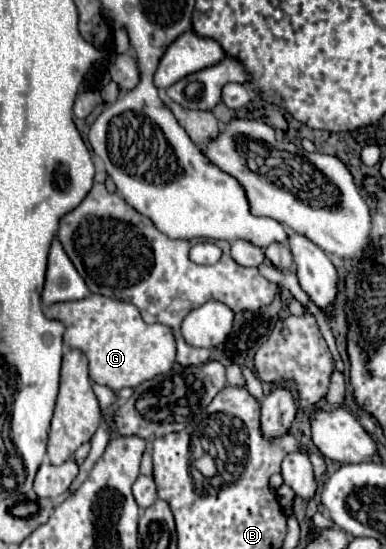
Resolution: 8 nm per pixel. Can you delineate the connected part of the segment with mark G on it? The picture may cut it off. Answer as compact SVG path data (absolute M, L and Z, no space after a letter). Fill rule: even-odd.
M89 295L81 301L53 303L45 307L45 315L65 323L65 345L81 349L87 355L89 377L99 385L107 385L117 391L123 387L137 387L159 373L167 373L175 363L175 339L171 327L145 323L139 309L131 303L103 295Z

